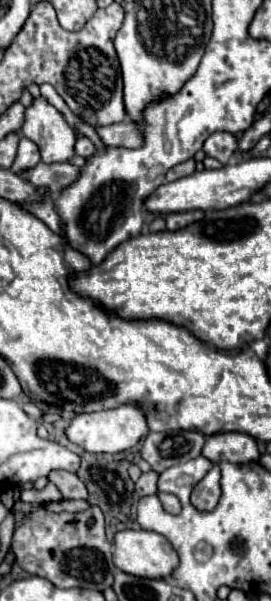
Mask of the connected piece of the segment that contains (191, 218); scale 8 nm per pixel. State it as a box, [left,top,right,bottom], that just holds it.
[165,211,203,231]

